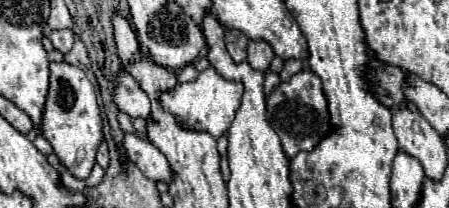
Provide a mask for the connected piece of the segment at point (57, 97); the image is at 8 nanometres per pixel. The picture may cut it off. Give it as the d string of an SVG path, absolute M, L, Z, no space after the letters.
M66 62L50 64L50 88L44 104L40 130L42 136L52 144L58 158L74 174L74 178L86 180L96 162L96 152L104 140L104 134L102 134L102 116L96 104L96 94L82 68Z

